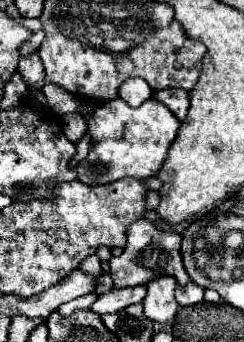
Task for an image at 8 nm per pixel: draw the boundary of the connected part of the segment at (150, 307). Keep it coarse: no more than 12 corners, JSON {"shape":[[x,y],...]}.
{"shape":[[170,276],[146,284],[144,314],[168,322],[178,312]]}

